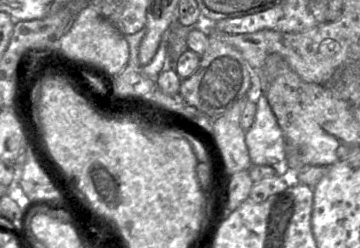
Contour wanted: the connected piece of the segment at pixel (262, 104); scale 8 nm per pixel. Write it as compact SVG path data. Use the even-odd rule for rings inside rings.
M266 93L257 101L255 119L246 131L245 142L252 165L268 165L275 169L276 176L290 177L286 140Z

